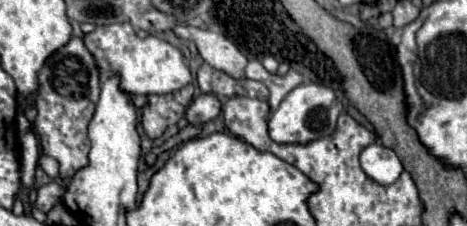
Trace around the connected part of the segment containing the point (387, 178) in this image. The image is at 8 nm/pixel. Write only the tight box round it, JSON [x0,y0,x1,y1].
[360,142,404,186]

